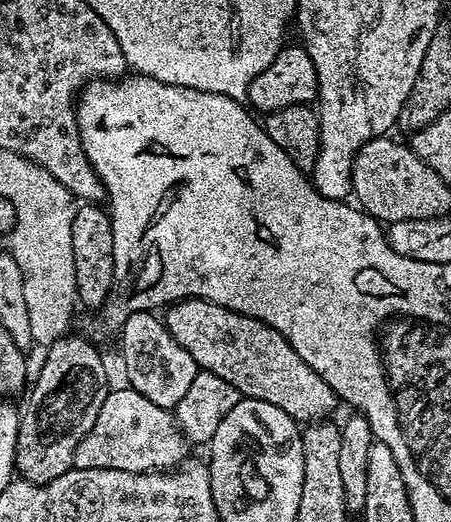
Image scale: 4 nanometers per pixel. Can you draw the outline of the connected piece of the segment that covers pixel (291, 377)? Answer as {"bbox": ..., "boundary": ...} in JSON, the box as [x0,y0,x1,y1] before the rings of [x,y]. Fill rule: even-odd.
{"bbox":[162,299,338,423],"boundary":[[[185,299],[167,306],[162,320],[164,326],[170,331],[170,335],[182,348],[190,351],[194,363],[206,373],[218,375],[230,387],[239,391],[241,398],[253,397],[266,403],[274,403],[274,407],[282,407],[286,415],[290,415],[297,423],[320,423],[335,411],[338,406],[336,392],[314,371],[314,367],[307,365],[290,347],[288,340],[274,327],[270,327],[264,321],[253,317],[247,317],[241,313],[230,313],[226,307],[216,305],[212,301],[203,299]]]}

